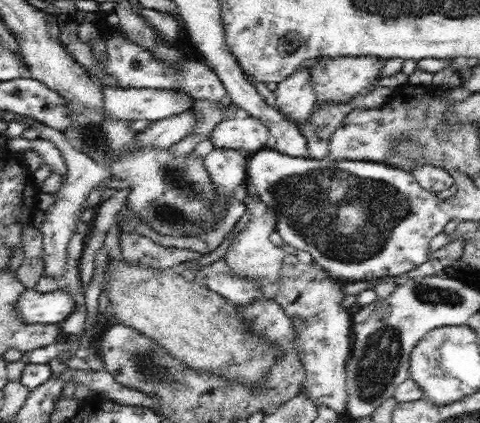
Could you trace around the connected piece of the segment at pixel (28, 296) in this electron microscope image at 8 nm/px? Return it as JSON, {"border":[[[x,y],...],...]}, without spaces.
{"border":[[[60,287],[46,293],[36,288],[26,288],[19,299],[18,311],[28,323],[53,323],[59,325],[76,311],[77,301]]]}

